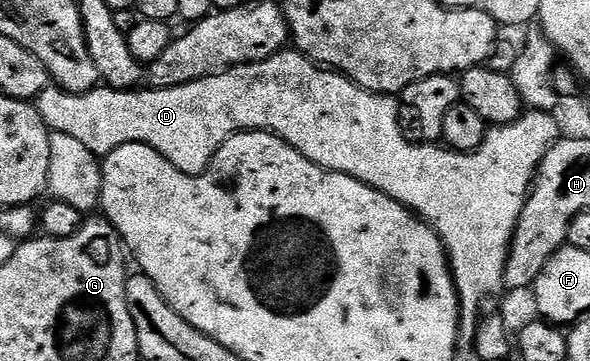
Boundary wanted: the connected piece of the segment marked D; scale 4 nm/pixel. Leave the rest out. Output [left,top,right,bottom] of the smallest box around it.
[36,49,560,340]

